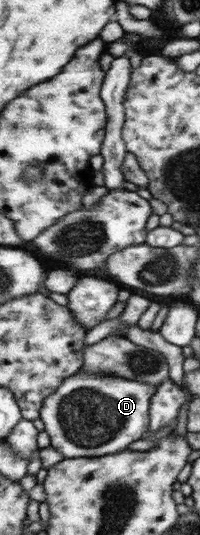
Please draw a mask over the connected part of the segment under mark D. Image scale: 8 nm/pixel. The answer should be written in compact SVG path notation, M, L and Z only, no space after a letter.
M78 371L46 398L40 419L50 436L50 445L66 459L121 453L149 431L151 402L156 393L157 386L145 382Z

